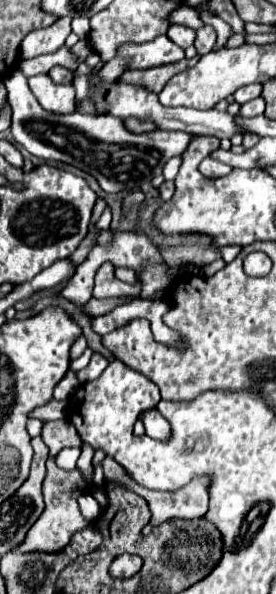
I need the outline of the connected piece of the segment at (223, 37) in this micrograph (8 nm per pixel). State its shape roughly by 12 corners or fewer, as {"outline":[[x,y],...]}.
{"outline":[[206,16],[218,32],[214,50],[224,48],[230,34],[230,26],[218,16]]}

